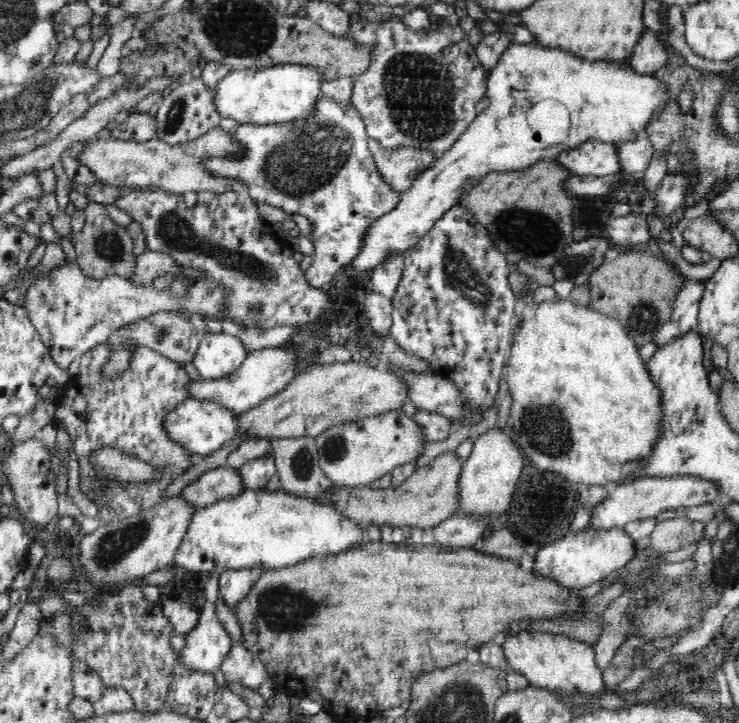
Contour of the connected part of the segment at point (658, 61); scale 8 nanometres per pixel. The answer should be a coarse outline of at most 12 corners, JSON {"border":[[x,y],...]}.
{"border":[[646,28],[628,65],[652,75],[668,62],[667,48]]}

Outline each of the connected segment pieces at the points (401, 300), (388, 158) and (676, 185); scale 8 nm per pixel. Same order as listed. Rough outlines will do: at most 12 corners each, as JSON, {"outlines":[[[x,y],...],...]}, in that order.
{"outlines":[[[460,202],[402,254],[390,334],[488,408],[516,308]],[[369,138],[377,172],[397,194],[434,161],[426,149]],[[689,176],[664,177],[654,191],[664,218],[683,206]]]}

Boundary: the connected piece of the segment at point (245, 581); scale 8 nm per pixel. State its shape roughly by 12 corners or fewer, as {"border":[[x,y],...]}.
{"border":[[262,566],[224,570],[219,596],[229,607],[252,590]]}

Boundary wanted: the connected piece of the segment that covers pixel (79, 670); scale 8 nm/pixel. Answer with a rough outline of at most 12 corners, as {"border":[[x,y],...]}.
{"border":[[72,651],[74,696],[100,700],[105,686]]}

